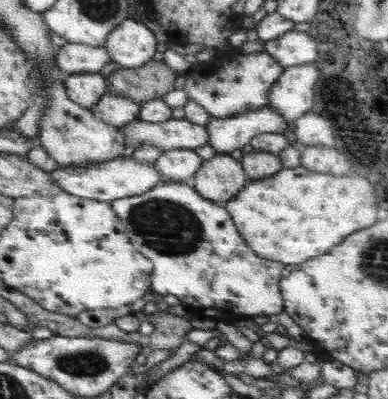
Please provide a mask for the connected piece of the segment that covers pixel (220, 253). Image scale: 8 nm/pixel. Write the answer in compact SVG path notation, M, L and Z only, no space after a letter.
M161 182L153 190L133 196L133 198L121 198L111 202L113 210L125 224L125 232L133 240L133 246L153 260L155 272L153 272L153 292L165 296L173 294L179 298L181 304L191 306L193 310L211 310L211 314L221 312L233 312L237 316L279 316L285 312L285 294L281 290L281 280L287 264L267 260L263 256L257 256L253 248L249 248L249 242L239 232L233 214L223 208L217 202L211 202L203 194L197 192L195 186L187 186L183 182L169 184Z

